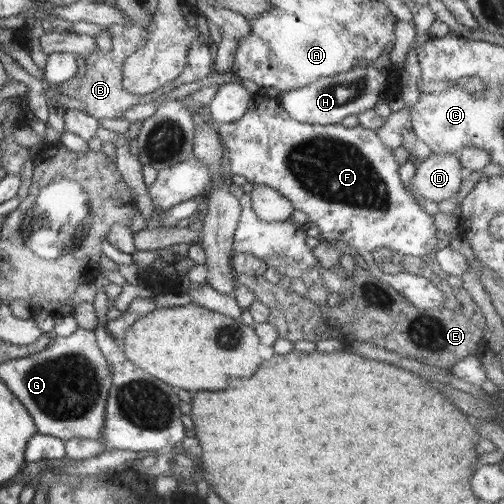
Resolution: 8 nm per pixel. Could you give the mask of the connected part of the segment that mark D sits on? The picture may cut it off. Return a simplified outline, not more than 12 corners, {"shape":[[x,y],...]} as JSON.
{"shape":[[432,153],[417,163],[409,191],[442,202],[460,192],[458,154]]}

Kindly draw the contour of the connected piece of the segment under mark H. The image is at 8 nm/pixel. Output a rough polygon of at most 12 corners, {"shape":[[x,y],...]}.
{"shape":[[358,66],[280,93],[294,120],[341,123],[384,98],[387,74]]}

